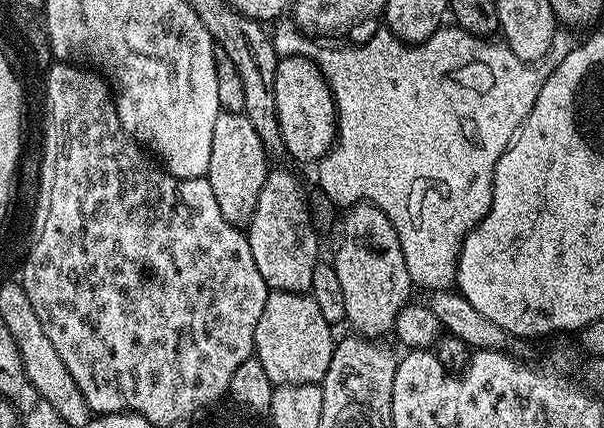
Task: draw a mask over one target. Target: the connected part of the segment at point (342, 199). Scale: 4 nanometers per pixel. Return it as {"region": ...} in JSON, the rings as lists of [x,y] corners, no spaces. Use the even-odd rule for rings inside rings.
{"region":[[[289,19],[274,24],[271,29],[271,48],[274,54],[278,58],[307,57],[310,61],[316,61],[333,93],[333,102],[337,108],[337,135],[333,148],[315,165],[320,192],[334,207],[348,207],[362,203],[379,207],[379,211],[383,211],[383,215],[391,219],[391,227],[395,227],[395,235],[399,235],[399,247],[403,247],[403,259],[407,263],[409,277],[418,290],[425,289],[424,291],[449,291],[454,288],[457,279],[457,257],[461,254],[461,244],[465,241],[465,236],[485,218],[491,207],[493,176],[497,161],[503,155],[503,151],[507,151],[507,147],[516,137],[527,115],[531,115],[531,107],[535,107],[535,99],[539,99],[539,91],[548,79],[550,71],[559,63],[563,63],[563,59],[572,51],[575,44],[575,38],[569,34],[572,32],[558,31],[551,43],[551,51],[540,64],[537,64],[519,59],[519,55],[515,55],[509,50],[508,45],[500,40],[476,37],[458,27],[450,28],[437,29],[435,35],[431,35],[417,45],[411,45],[400,41],[389,28],[381,27],[371,39],[360,43],[342,44],[342,49],[320,49],[317,46],[320,44],[314,38],[302,33]]]}

